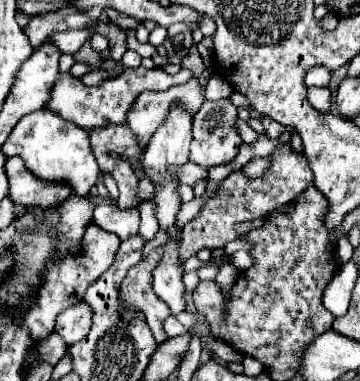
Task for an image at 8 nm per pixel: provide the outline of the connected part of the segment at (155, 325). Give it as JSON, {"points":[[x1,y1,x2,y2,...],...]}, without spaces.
{"points":[[153,250,149,256,145,256,137,266,129,268,125,280,121,282,121,300,125,306,135,306,145,312,147,324,155,336,157,342,165,342,167,334,163,330,163,322,169,316,169,306,153,294,151,272,153,266,157,266,161,260,162,253,159,250]]}

